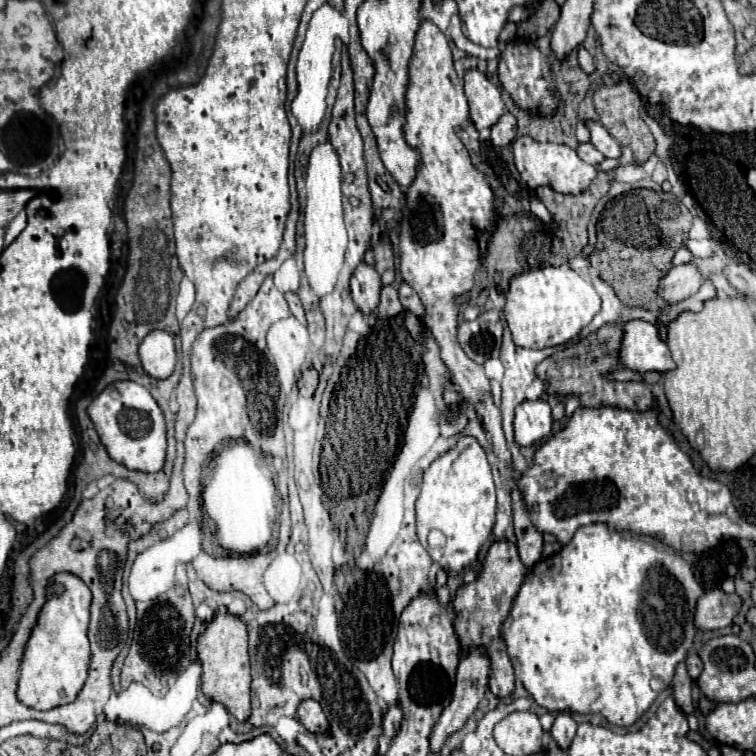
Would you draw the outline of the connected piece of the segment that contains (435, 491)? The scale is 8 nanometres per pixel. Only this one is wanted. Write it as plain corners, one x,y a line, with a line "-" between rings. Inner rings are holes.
460,436
454,448
436,458
422,478
420,496
416,500
416,526
418,540
428,550
432,560
442,568
460,572
476,560
480,548
488,542
494,526
496,514
496,486
492,480
490,464
484,448
472,436
-
438,530
444,540
440,544
430,544
430,532

